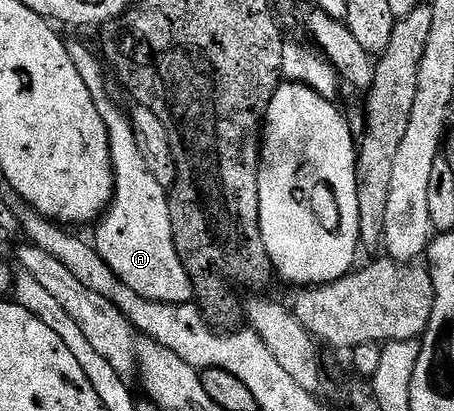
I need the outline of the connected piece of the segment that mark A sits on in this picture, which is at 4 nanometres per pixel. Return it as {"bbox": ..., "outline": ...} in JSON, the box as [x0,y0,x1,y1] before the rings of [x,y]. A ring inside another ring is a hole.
{"bbox":[65,38,196,304],"outline":[[[68,38],[65,48],[71,56],[71,61],[75,63],[75,69],[84,79],[84,84],[90,90],[92,100],[95,101],[95,107],[99,115],[107,125],[108,139],[111,145],[112,169],[113,169],[113,199],[106,211],[102,214],[100,221],[96,224],[95,239],[93,246],[100,257],[107,263],[108,267],[119,277],[119,279],[133,289],[137,295],[145,300],[157,301],[167,304],[185,304],[194,300],[196,291],[182,259],[175,249],[174,229],[171,227],[171,213],[169,205],[168,188],[159,184],[151,174],[151,169],[144,161],[143,155],[139,150],[138,141],[135,140],[134,129],[130,116],[121,111],[114,99],[109,95],[103,69],[98,59],[92,51],[87,49],[79,40]]]}

